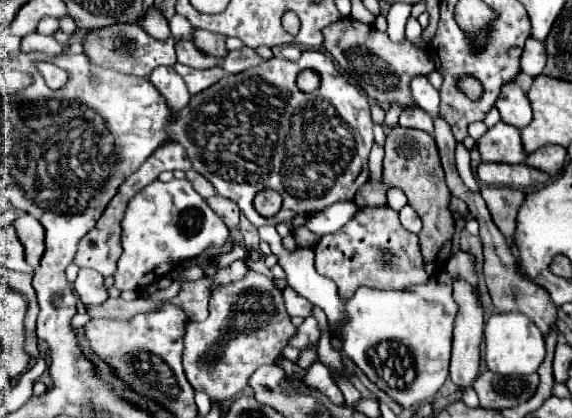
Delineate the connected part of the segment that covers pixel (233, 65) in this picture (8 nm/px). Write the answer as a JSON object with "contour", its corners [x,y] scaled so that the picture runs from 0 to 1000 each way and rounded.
{"contour":[[[423,112],[416,122],[402,122],[392,136],[392,170],[395,175],[420,175],[437,160],[448,160],[455,146],[458,146],[458,136],[448,127],[448,117]]]}

